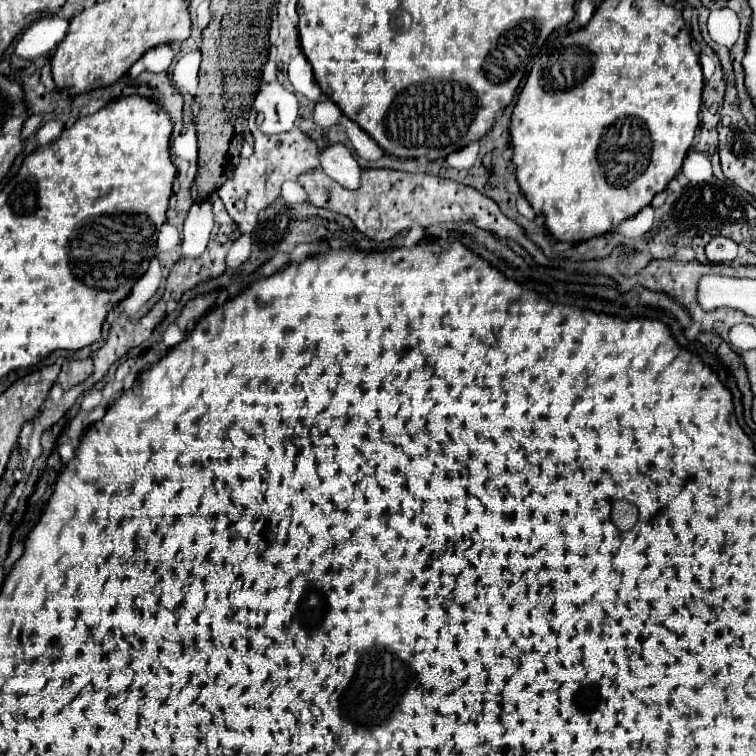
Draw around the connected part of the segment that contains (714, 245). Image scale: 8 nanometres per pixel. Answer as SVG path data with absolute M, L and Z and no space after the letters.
M715 236L707 246L705 246L707 258L713 264L719 262L731 262L733 258L737 258L737 242L733 242L731 238L725 236Z

